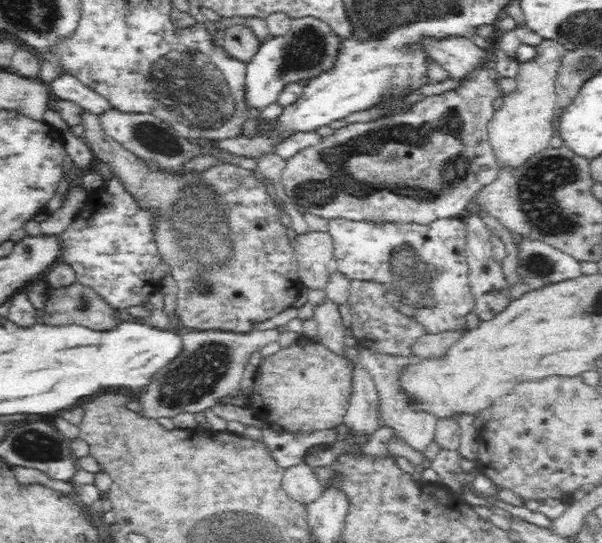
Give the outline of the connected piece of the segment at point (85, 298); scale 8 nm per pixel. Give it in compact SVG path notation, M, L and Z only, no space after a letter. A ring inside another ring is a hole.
M77 282L70 286L50 289L48 300L38 312L38 322L44 324L80 324L96 326L96 330L110 330L122 320L118 310L108 306L97 294Z

